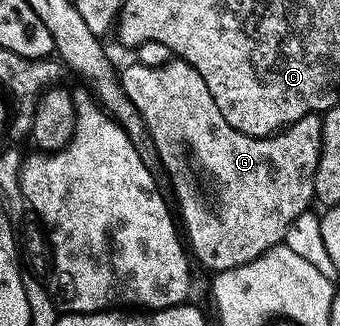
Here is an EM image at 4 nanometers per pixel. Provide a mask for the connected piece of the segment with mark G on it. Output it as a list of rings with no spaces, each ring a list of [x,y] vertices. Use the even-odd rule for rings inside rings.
[[[172,59],[161,67],[130,64],[121,69],[123,91],[141,115],[147,136],[155,144],[162,168],[174,167],[175,153],[181,152],[184,145],[188,155],[199,164],[205,176],[211,177],[219,192],[219,217],[211,217],[211,205],[203,198],[198,185],[183,173],[175,177],[174,204],[181,222],[181,233],[192,258],[209,272],[216,273],[247,264],[269,248],[283,243],[289,223],[293,223],[297,215],[308,212],[315,201],[315,171],[321,147],[322,116],[317,113],[305,115],[273,137],[250,137],[225,123],[221,111],[217,111],[213,95],[209,95],[209,87],[205,87],[205,79],[197,75],[188,61]]]

